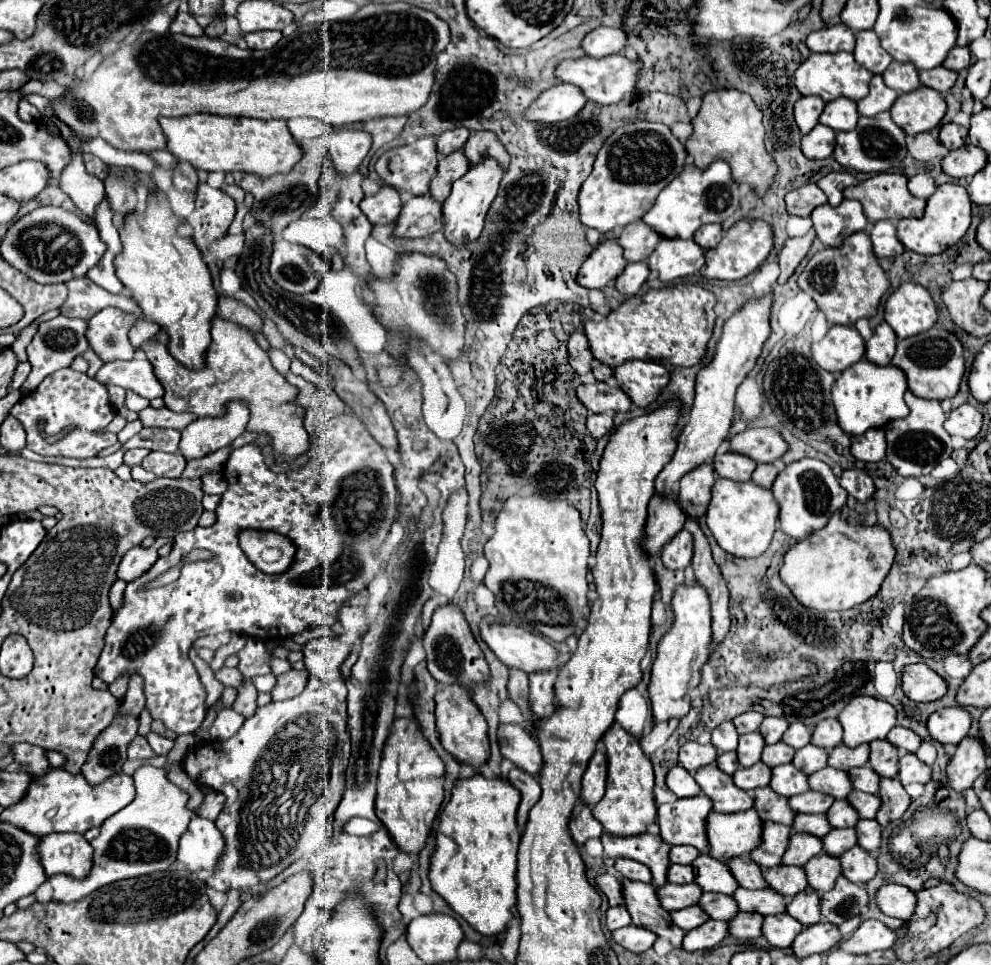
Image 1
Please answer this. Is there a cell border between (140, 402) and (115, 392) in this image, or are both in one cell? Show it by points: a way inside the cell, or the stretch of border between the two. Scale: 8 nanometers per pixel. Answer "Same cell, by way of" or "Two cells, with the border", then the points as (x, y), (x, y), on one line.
Two cells, with the border (126, 390), (126, 398), (124, 405), (126, 406), (126, 409), (129, 409), (130, 411), (133, 411), (134, 413), (138, 414)

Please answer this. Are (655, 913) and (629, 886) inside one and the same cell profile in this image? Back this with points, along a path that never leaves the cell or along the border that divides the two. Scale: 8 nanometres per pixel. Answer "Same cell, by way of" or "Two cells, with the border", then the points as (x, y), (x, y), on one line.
Same cell, by way of (640, 902)

